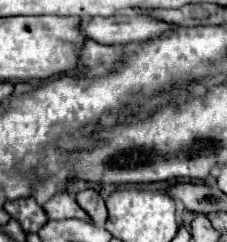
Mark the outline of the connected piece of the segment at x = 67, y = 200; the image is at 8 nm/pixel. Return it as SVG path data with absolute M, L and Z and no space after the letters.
M58 192L46 202L46 214L50 220L64 220L64 218L76 218L76 220L86 220L92 222L90 216L78 206L72 194L68 192Z

